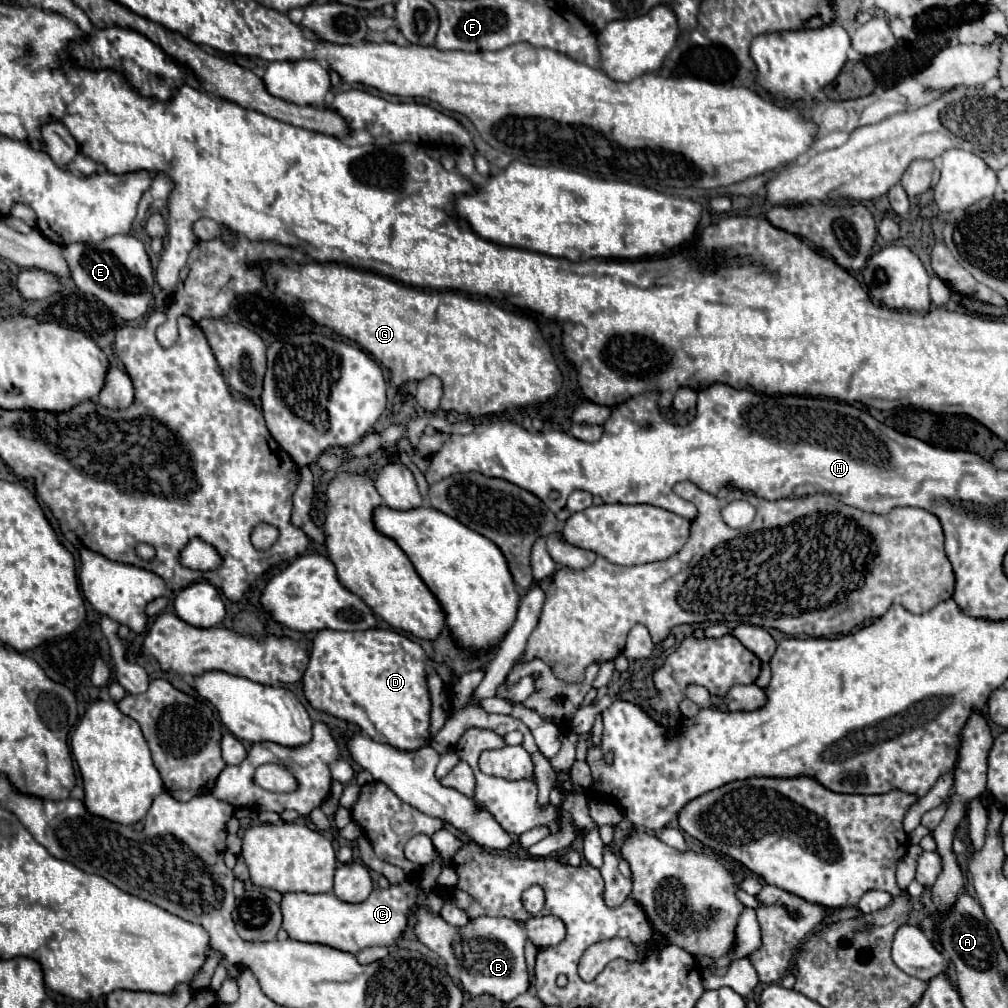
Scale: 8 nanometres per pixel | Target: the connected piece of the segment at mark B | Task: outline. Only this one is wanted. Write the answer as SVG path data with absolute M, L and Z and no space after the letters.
M426 909L416 911L416 935L432 951L436 951L448 967L456 969L464 991L470 995L488 993L498 1001L512 1001L514 997L528 991L530 977L524 961L524 945L532 941L534 947L554 947L566 937L566 927L558 917L532 917L528 923L518 925L506 917L478 917L466 927L456 929L448 925L440 915L432 915Z

